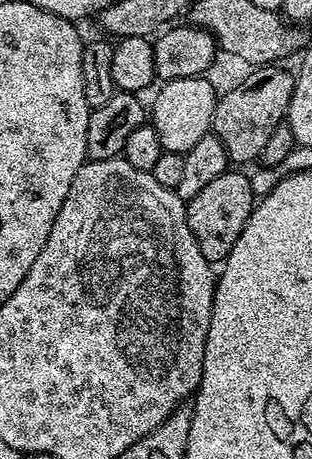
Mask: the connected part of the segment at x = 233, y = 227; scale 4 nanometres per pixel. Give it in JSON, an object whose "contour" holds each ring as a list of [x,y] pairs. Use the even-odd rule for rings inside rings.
{"contour":[[[226,169],[186,202],[188,228],[192,228],[196,244],[200,244],[200,252],[204,252],[204,256],[212,264],[225,262],[232,248],[236,248],[236,240],[240,240],[240,232],[244,232],[250,213],[256,205],[256,193],[254,194],[254,186],[250,183],[249,176],[238,170],[241,169]]]}

